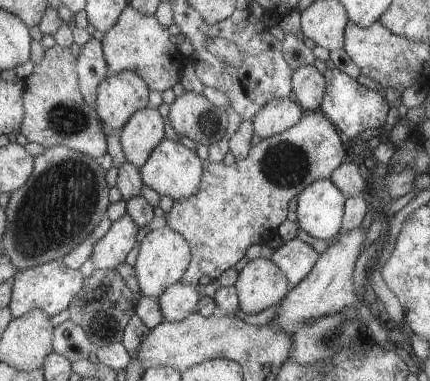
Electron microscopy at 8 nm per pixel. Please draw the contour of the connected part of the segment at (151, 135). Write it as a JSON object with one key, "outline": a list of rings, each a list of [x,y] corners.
{"outline":[[[154,107],[137,111],[117,133],[128,162],[137,168],[148,161],[154,147],[164,139],[164,117]]]}

